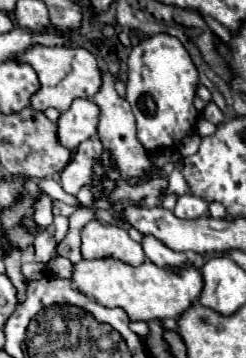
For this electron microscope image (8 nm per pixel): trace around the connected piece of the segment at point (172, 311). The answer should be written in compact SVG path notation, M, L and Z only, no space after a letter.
M115 258L81 260L73 266L73 284L87 296L107 308L123 308L131 320L159 320L181 316L201 294L203 274L191 262L183 268L159 268L145 260L141 266L129 266Z

